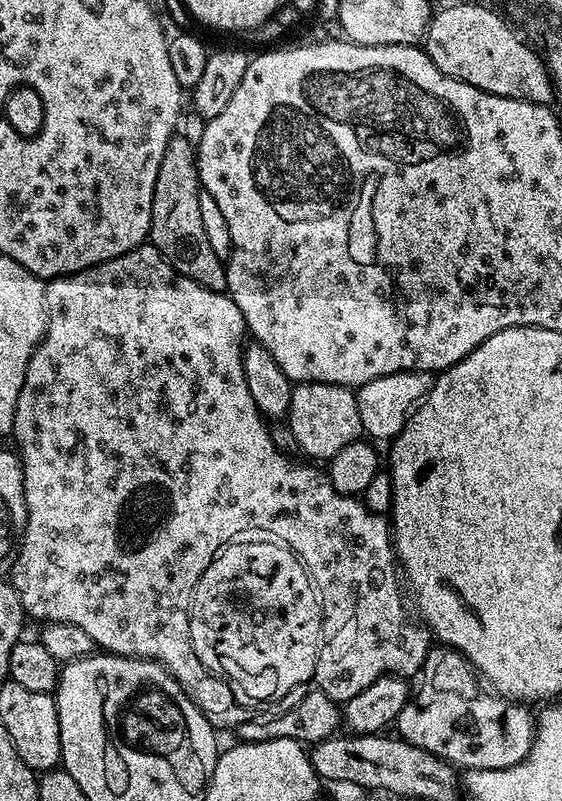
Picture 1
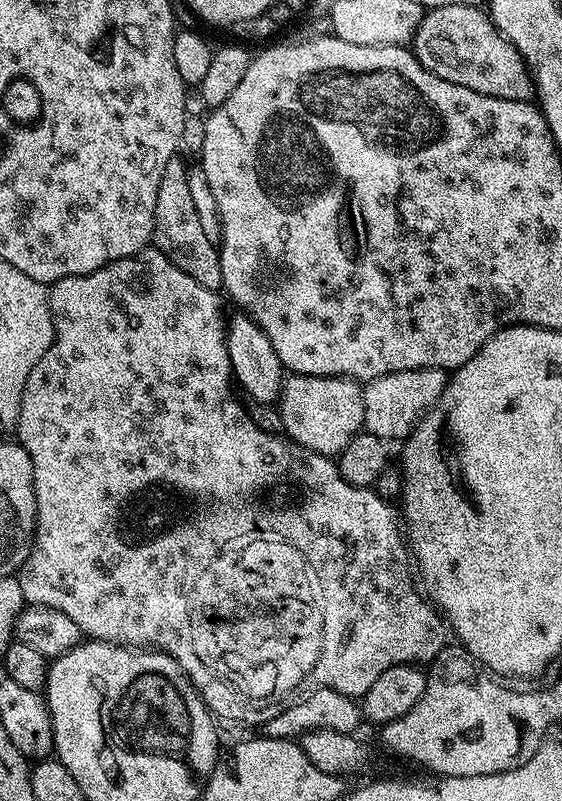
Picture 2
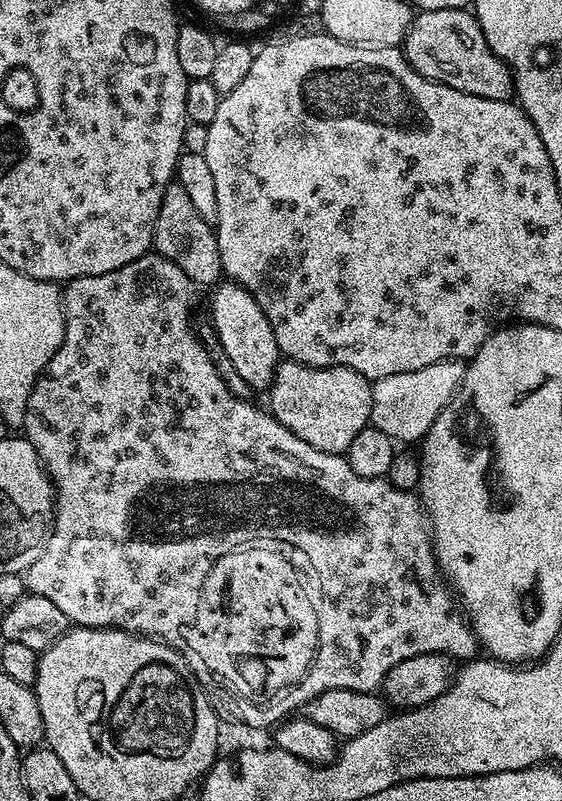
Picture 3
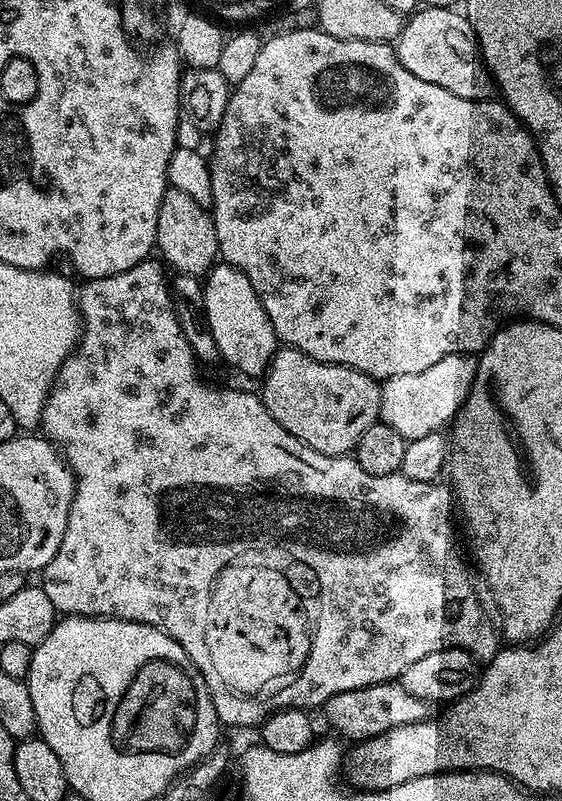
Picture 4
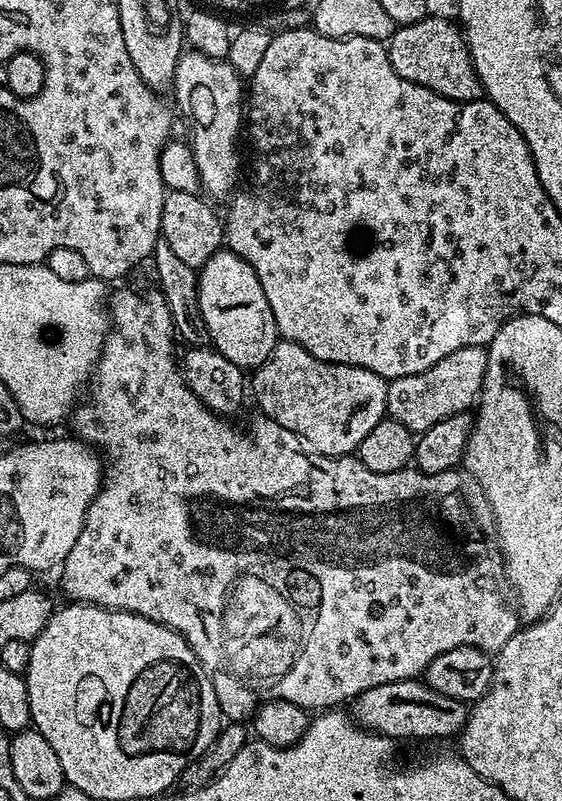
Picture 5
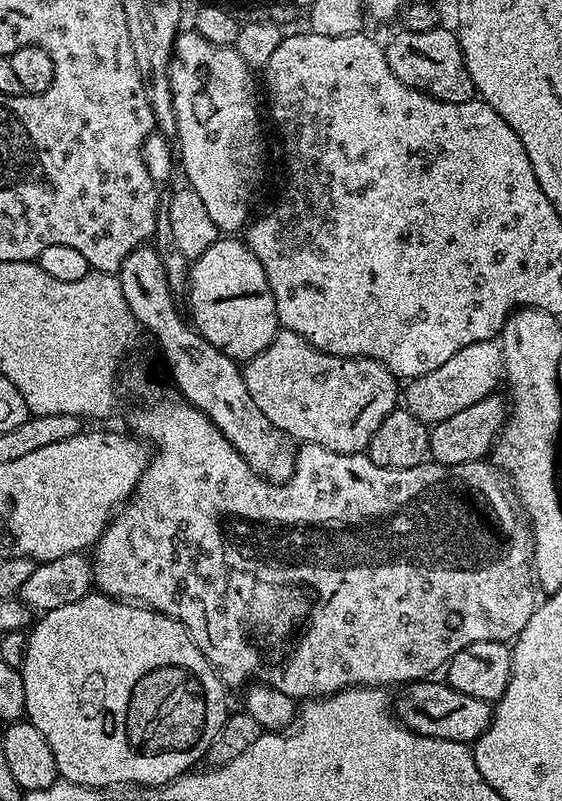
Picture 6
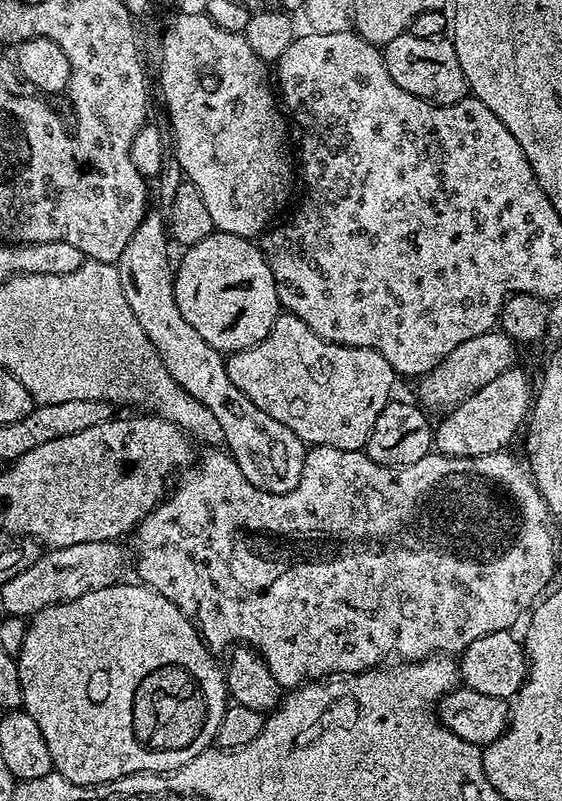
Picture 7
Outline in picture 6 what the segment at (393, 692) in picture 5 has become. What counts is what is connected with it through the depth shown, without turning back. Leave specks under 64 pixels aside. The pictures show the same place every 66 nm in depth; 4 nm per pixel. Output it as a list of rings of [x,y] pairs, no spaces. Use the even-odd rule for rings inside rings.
[[[425,678],[403,685],[394,696],[394,715],[405,728],[417,732],[419,736],[442,738],[450,742],[471,745],[487,730],[492,721],[493,705],[482,698],[462,694],[447,682],[435,684],[435,679]]]

